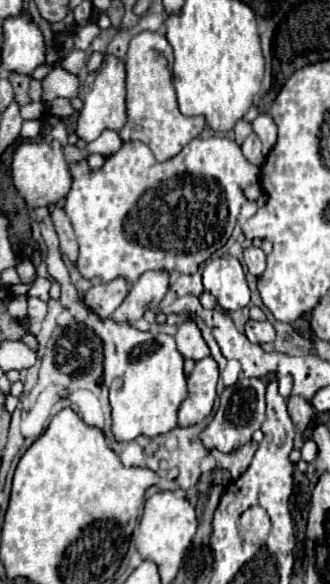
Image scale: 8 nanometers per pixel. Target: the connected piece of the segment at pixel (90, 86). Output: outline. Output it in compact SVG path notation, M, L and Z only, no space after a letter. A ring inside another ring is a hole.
M107 54L105 62L99 70L91 72L83 84L83 108L79 112L77 120L77 136L85 142L93 142L99 138L103 130L115 130L119 132L127 122L125 112L125 64L117 60L115 56Z

